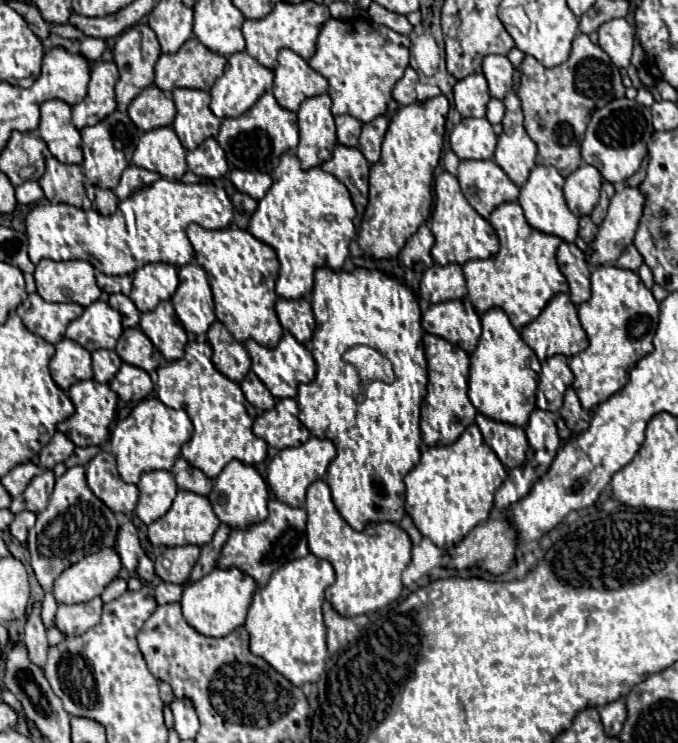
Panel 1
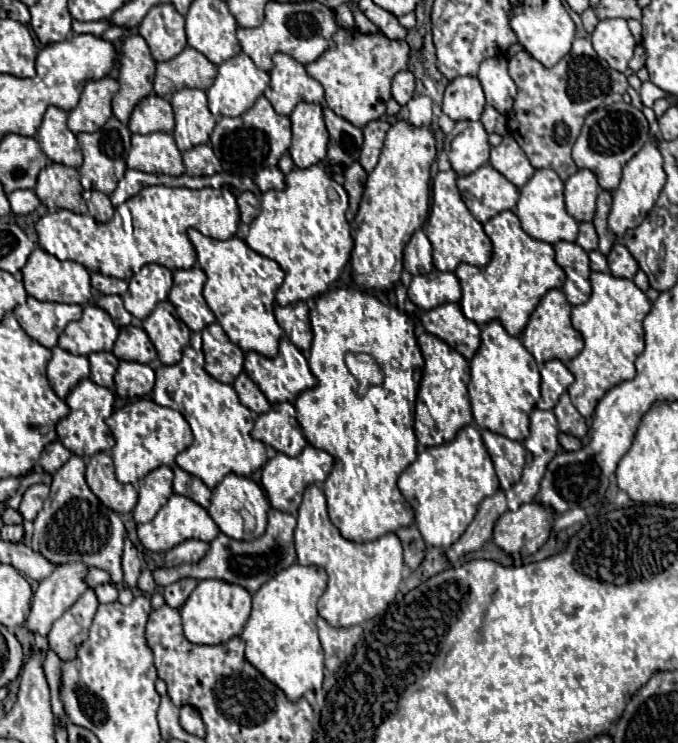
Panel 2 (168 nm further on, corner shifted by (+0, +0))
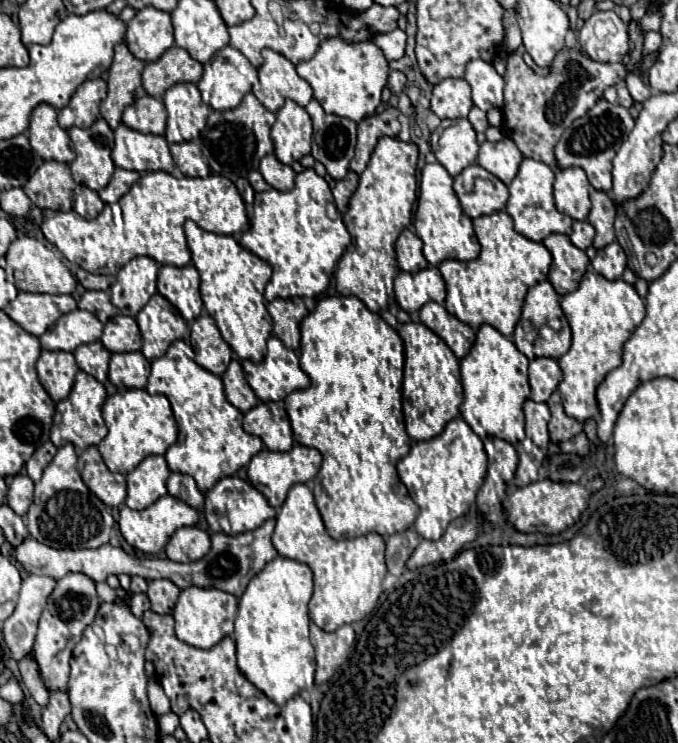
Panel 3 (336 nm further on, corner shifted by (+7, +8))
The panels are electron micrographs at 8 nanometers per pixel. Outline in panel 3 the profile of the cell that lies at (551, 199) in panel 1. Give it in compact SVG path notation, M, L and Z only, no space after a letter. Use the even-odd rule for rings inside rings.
M523 158L517 176L513 178L513 182L509 184L509 200L507 200L507 214L513 218L515 222L515 230L519 234L523 234L529 240L535 242L543 242L549 234L559 232L559 234L571 234L571 224L573 220L565 214L561 214L555 208L555 200L553 200L553 182L555 182L555 172L533 158Z

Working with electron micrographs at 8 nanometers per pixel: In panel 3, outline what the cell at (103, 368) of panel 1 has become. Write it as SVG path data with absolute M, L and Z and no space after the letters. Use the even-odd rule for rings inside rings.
M101 342L81 344L73 354L75 354L75 360L81 370L91 374L99 382L107 380L107 366L109 366L111 352L105 350L105 346Z

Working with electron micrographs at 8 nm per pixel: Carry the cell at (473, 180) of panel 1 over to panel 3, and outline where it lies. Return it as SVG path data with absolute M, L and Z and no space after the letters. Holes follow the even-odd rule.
M471 164L457 174L453 190L457 192L461 208L469 218L503 210L509 198L507 186L479 164Z

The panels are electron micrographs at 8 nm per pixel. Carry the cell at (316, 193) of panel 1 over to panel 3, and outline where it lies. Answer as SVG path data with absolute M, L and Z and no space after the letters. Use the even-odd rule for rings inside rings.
M305 168L303 172L299 172L295 176L295 188L293 190L281 192L281 190L271 188L267 192L255 194L253 216L249 218L249 228L241 234L241 246L271 264L273 276L271 276L271 280L265 288L265 298L269 302L273 298L281 298L281 296L283 298L291 298L291 296L315 298L315 296L319 296L327 290L329 278L335 272L335 266L337 266L341 254L345 252L345 248L351 242L351 236L349 236L341 216L337 216L335 220L331 220L327 216L327 204L329 202L333 202L331 188L329 188L327 180L321 178L313 168Z

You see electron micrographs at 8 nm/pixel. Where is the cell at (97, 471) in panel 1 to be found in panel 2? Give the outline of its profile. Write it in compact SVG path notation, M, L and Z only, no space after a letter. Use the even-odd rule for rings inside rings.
M98 452L90 458L86 466L86 482L100 502L118 514L126 514L136 506L136 488L116 480L112 458L104 452Z

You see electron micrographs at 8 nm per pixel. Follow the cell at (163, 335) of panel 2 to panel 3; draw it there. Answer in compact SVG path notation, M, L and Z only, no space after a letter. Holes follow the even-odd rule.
M153 294L153 298L145 304L145 308L137 314L135 320L143 336L141 352L149 360L161 358L171 346L171 342L183 340L189 332L185 320L161 294Z

